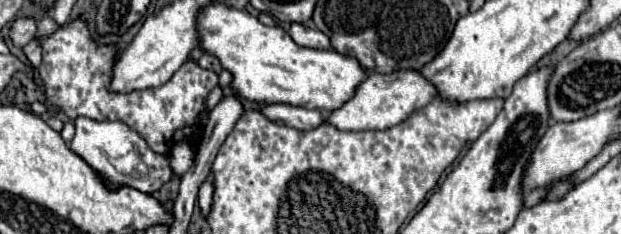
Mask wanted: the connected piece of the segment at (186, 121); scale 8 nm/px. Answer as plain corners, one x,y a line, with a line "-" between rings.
82,20
60,26
58,32
42,40
40,78
44,80
48,100
60,106
72,120
80,116
86,116
90,120
120,120
134,128
154,152
168,156
172,148
172,134
178,128
190,126
198,120
198,114
204,108
206,92
212,88
212,78
218,78
218,74
202,70
196,62
188,60
160,88
136,90
130,94
112,94
108,92
108,86
114,54
114,46
98,46
92,42
90,32

